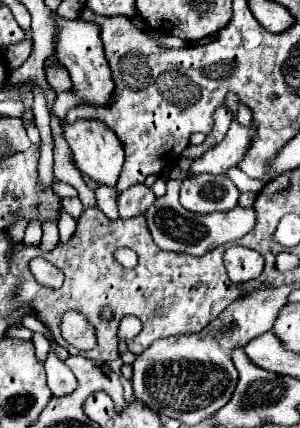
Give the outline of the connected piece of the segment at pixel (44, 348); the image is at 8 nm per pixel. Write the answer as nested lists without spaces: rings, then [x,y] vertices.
[[[32,333],[32,343],[34,343],[34,347],[36,347],[36,353],[38,353],[38,357],[42,359],[42,363],[46,361],[46,355],[48,355],[48,349],[50,349],[50,343],[48,343],[48,339],[46,339],[46,335],[44,333]]]

